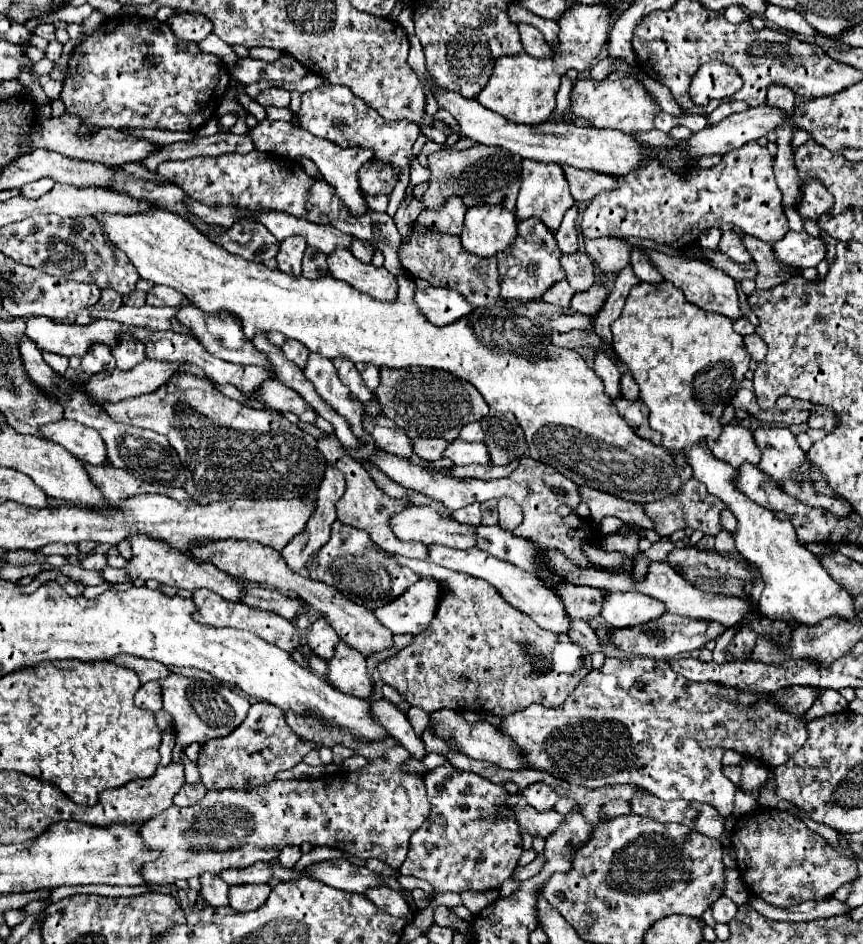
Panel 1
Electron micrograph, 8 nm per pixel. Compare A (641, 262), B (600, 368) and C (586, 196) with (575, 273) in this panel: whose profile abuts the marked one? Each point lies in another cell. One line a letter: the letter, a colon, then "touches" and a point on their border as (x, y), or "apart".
A: apart
B: apart
C: apart

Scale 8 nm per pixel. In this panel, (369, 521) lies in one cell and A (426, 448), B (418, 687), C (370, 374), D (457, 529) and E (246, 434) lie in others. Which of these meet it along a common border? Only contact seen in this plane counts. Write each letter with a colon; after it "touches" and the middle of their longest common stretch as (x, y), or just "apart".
A: apart
B: touches (407, 556)
C: apart
D: touches (397, 536)
E: touches (320, 452)

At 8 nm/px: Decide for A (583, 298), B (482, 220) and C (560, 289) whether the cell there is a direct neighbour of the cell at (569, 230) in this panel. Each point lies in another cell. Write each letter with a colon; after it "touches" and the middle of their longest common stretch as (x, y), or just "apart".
A: apart
B: apart
C: apart

